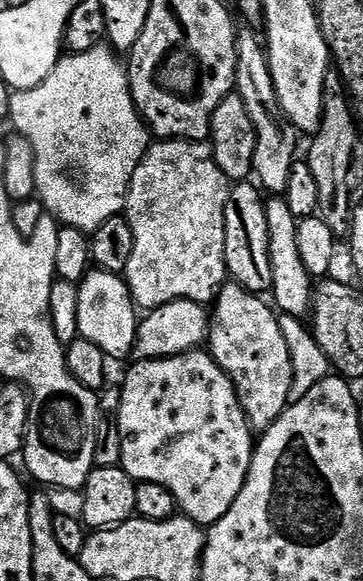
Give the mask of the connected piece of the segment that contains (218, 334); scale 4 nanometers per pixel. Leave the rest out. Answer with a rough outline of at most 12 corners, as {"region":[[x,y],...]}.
{"region":[[225,281],[207,353],[249,426],[290,404],[290,348],[277,311]]}

